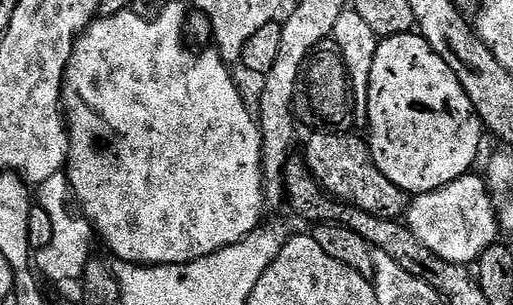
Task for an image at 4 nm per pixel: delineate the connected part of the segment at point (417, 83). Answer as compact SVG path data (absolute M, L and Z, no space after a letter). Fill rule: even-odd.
M418 33L388 35L380 38L378 45L379 48L376 51L376 56L373 57L372 72L369 73L365 104L367 123L371 126L371 132L365 135L365 140L370 147L370 159L377 169L380 170L381 174L384 174L394 185L399 186L408 196L424 195L430 191L447 187L450 183L457 181L462 175L468 174L474 168L471 166L479 159L479 146L483 143L483 135L485 136L484 125L479 119L479 115L476 113L470 97L465 93L463 83L457 77L457 73L453 73L453 69L449 69L449 65L445 65L445 61L441 61L441 57L437 57L437 53L433 53L433 49L422 35Z

